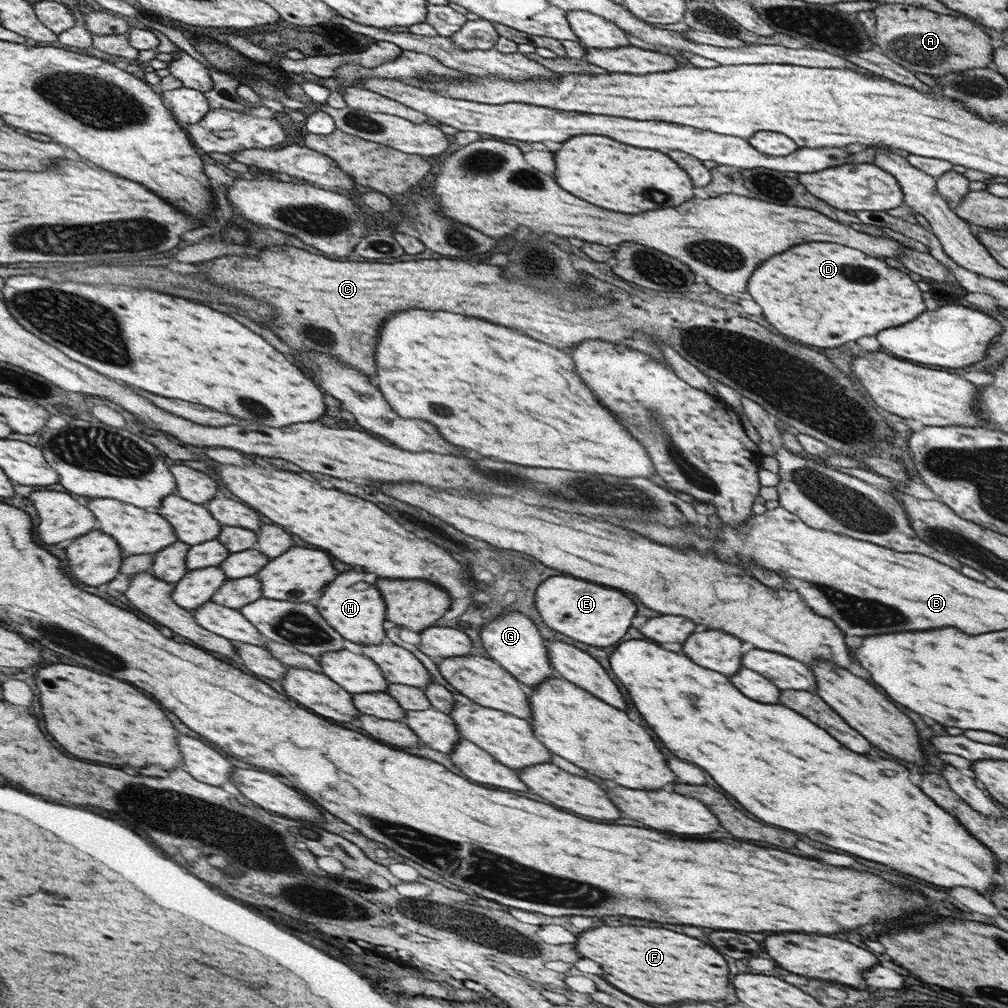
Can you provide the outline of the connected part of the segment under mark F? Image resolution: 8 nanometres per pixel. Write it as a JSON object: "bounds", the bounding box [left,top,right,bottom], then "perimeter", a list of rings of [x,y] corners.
{"bounds":[576,926,728,1004],"perimeter":[[[600,926],[577,936],[576,952],[584,958],[590,958],[600,964],[600,968],[610,976],[608,982],[622,990],[624,994],[652,1004],[674,1004],[684,1000],[694,1002],[712,1002],[724,1000],[728,996],[728,966],[726,960],[708,944],[690,938],[686,934],[678,934],[664,928],[644,928],[644,926]]]}

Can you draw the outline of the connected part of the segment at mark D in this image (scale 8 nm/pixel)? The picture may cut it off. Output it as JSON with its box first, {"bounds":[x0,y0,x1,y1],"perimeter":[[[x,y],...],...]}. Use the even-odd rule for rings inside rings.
{"bounds":[748,242,926,348],"perimeter":[[[808,242],[768,258],[760,268],[754,270],[748,282],[748,294],[752,294],[752,298],[762,306],[766,320],[780,334],[820,348],[836,348],[862,336],[876,336],[880,330],[902,326],[926,310],[920,288],[904,272],[890,268],[878,258],[866,256],[860,250],[832,242]]]}

